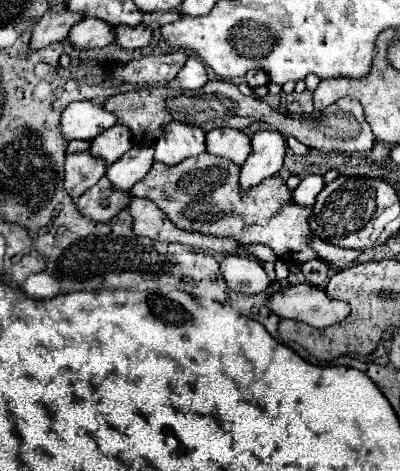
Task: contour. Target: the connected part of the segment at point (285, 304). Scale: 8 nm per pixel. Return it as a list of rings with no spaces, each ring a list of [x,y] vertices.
[[[313,284],[289,286],[269,300],[269,308],[281,318],[293,318],[313,328],[327,328],[345,320],[351,312],[347,302],[333,300]]]

